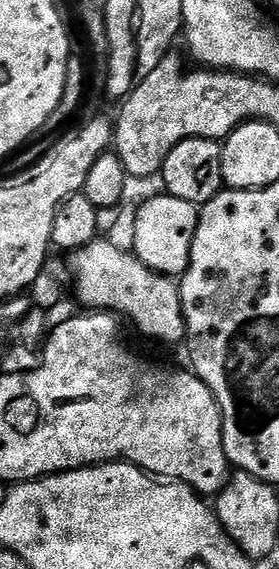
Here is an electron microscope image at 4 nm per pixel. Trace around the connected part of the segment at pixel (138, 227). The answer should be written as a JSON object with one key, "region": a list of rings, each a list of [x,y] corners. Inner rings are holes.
{"region":[[[161,191],[158,197],[147,198],[138,207],[137,218],[133,221],[132,252],[151,271],[174,279],[184,277],[191,259],[191,243],[195,239],[198,216],[198,206],[187,199],[172,197],[168,191]]]}

